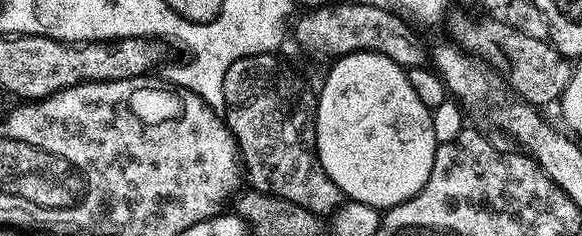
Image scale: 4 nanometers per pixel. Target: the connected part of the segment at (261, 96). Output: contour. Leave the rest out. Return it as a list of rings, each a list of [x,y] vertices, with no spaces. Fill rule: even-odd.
[[[274,54],[250,56],[240,58],[236,62],[232,62],[227,68],[227,73],[224,74],[224,88],[223,88],[223,102],[225,104],[224,119],[226,127],[230,129],[234,136],[235,142],[238,143],[238,155],[240,157],[240,168],[244,173],[244,180],[246,180],[251,189],[256,192],[266,192],[270,196],[278,196],[282,200],[292,202],[296,206],[300,206],[304,210],[314,213],[319,218],[326,218],[329,212],[337,213],[344,204],[344,197],[342,191],[336,186],[336,182],[332,182],[332,178],[324,170],[324,166],[318,157],[318,101],[316,99],[315,89],[310,89],[292,69],[286,64],[281,64],[277,60],[278,56]]]

